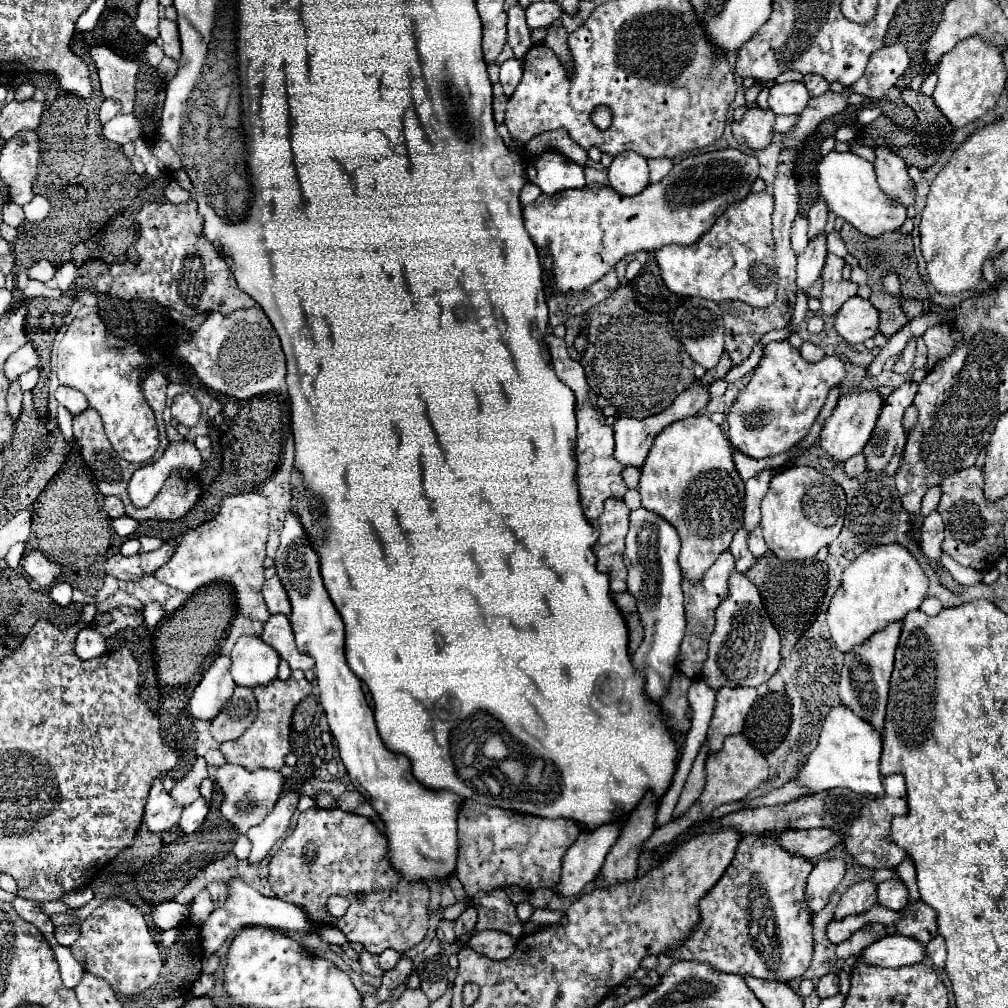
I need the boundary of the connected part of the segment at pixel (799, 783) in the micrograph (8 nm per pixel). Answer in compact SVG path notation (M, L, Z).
M842 704L832 708L824 720L824 728L820 732L816 750L810 754L808 762L804 764L804 770L800 772L800 778L794 782L790 802L800 796L830 788L848 788L860 796L872 796L872 798L882 796L884 794L882 774L878 770L880 754L882 754L882 736L866 720L860 720L852 710L848 710Z

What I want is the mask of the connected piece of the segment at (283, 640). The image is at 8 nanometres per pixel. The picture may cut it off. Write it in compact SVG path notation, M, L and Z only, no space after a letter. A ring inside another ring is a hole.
M272 614L270 620L264 624L262 640L278 650L278 656L290 664L292 670L310 670L314 668L314 658L308 654L298 652L290 622L284 614Z

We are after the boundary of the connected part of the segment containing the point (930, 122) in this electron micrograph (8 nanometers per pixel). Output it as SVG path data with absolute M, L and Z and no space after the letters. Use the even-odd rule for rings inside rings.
M894 84L894 88L890 88L886 96L878 100L876 106L882 110L882 116L862 128L858 144L870 146L874 150L876 146L894 148L894 152L908 166L916 166L920 172L928 170L938 162L938 158L946 150L944 146L948 146L946 140L952 134L952 126L946 122L944 114L934 106L934 100L930 96L912 90L908 84Z

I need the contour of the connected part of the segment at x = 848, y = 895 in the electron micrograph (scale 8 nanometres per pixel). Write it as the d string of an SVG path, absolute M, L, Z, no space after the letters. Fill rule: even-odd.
M858 882L842 894L834 912L834 920L866 914L874 904L876 904L876 886L872 882Z

